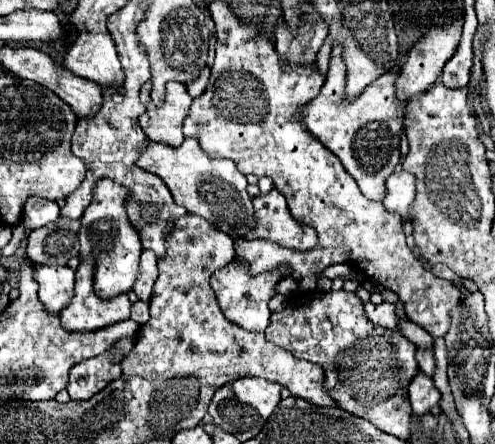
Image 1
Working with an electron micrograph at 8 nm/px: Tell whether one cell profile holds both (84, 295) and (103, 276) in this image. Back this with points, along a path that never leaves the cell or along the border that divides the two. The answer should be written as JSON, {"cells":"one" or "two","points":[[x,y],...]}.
{"cells":"two","points":[[81,260],[86,260],[90,257],[93,261],[93,288],[96,292],[96,295],[100,299],[108,300],[113,299],[118,295],[126,294]]}

